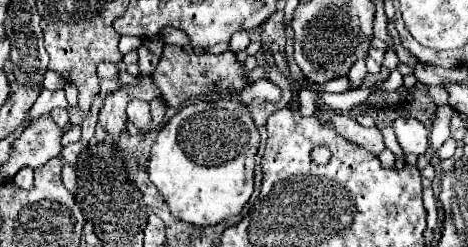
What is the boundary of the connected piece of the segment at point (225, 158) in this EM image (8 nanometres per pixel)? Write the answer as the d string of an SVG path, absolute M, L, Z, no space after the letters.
M195 101L159 131L151 147L147 175L175 219L199 227L217 225L237 215L249 201L257 149L259 131L241 101Z

